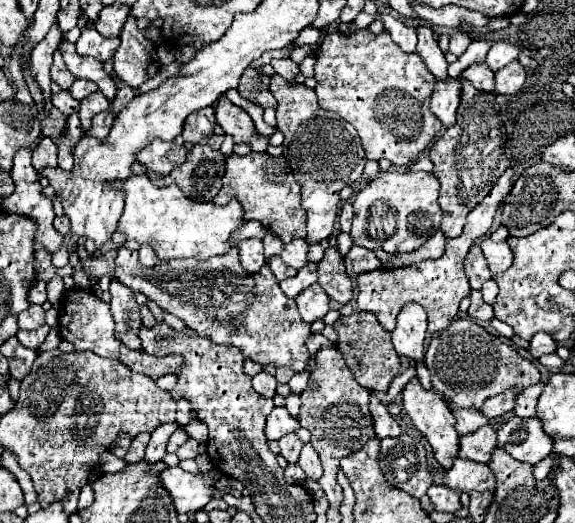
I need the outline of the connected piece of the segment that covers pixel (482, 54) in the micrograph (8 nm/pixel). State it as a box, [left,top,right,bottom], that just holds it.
[449,41,491,77]

